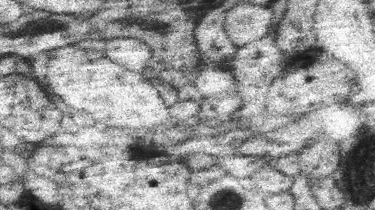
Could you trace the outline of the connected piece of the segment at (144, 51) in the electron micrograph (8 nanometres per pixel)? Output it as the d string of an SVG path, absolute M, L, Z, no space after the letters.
M120 38L103 42L106 55L119 64L133 69L151 71L151 49L147 42L134 38Z

